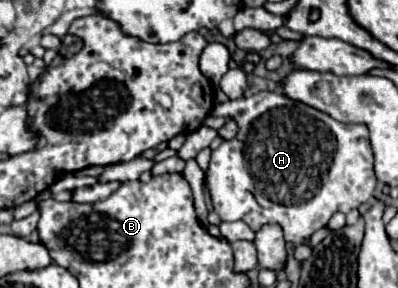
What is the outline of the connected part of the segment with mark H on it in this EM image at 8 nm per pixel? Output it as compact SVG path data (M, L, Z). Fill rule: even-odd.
M261 91L261 93L255 93L251 97L241 97L241 99L235 99L235 101L227 101L227 103L221 103L213 109L213 115L219 115L219 117L229 117L237 123L239 131L237 135L231 139L231 141L223 141L219 145L219 149L215 149L211 153L211 163L209 163L209 171L207 171L207 187L211 191L211 199L213 199L213 209L217 211L217 215L221 217L221 221L245 221L253 231L261 229L261 225L265 223L277 223L283 227L283 233L285 233L285 241L287 243L293 243L293 245L299 245L303 243L305 239L309 239L317 229L321 229L323 225L327 225L327 221L331 219L333 213L337 211L343 211L343 213L349 213L351 209L357 209L359 205L363 205L365 201L369 201L369 197L373 195L375 191L375 185L377 185L377 179L375 179L375 171L373 171L373 151L371 151L371 143L369 143L369 131L365 125L347 125L347 123L339 123L335 121L331 115L315 109L315 107L309 107L301 101L293 101L289 97L285 97L283 93L271 93L271 91ZM311 169L313 169L313 175L317 169L329 169L329 171L321 171L319 173L319 185L315 185L315 193L311 195Z

